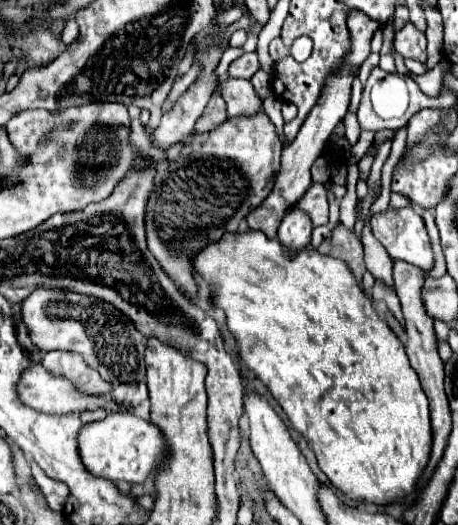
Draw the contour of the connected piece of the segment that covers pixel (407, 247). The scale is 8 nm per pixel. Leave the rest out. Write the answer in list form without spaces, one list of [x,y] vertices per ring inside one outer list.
[[[401,207],[401,209],[387,209],[383,213],[377,213],[371,217],[371,233],[377,241],[387,249],[391,259],[401,259],[411,265],[417,265],[425,271],[433,267],[433,253],[429,245],[429,237],[423,225],[421,215],[413,207]]]

